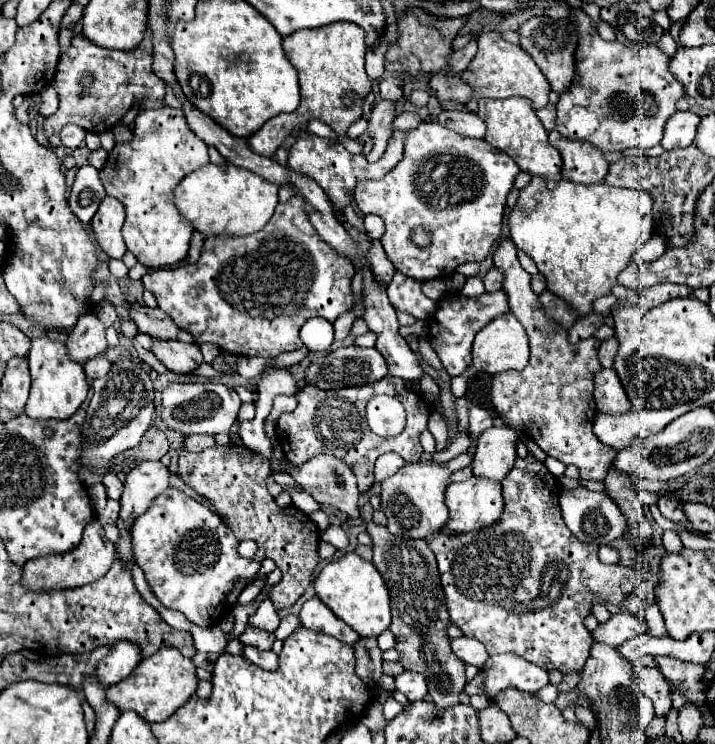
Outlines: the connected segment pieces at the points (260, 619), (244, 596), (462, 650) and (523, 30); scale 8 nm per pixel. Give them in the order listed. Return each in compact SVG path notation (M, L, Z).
M267 598L267 600L263 600L263 604L261 604L259 612L257 612L255 616L251 616L251 618L249 618L249 624L251 624L251 626L255 626L255 628L271 630L271 632L279 626L279 614L275 612L273 604L269 602L269 598Z
M261 576L259 580L255 580L255 582L247 584L247 586L245 586L245 590L241 592L241 596L239 596L237 604L245 604L245 602L251 602L251 600L255 600L255 598L257 598L257 594L263 590L265 578L267 578L267 576Z
M461 636L451 640L451 650L455 656L459 656L463 662L469 662L477 668L481 668L481 664L485 664L485 658L489 658L485 646L469 636Z
M537 16L527 20L525 24L521 24L519 28L521 34L521 48L525 48L531 58L535 60L535 64L541 68L541 72L545 74L545 78L551 84L551 90L563 94L575 74L575 50L577 50L577 42L579 42L579 34L577 28L573 26L571 20L555 20L551 16Z

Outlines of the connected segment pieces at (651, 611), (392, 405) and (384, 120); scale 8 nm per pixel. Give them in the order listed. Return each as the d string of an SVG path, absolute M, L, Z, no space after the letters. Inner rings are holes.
M653 604L653 606L645 606L641 616L645 618L647 626L649 626L649 634L655 634L655 636L665 636L665 626L663 626L663 616L659 612L659 608Z
M373 396L367 402L369 428L379 436L395 436L405 428L405 408L393 396Z
M379 100L369 116L369 132L373 138L373 150L367 154L369 162L377 162L387 146L387 140L391 138L391 122L395 118L395 102Z

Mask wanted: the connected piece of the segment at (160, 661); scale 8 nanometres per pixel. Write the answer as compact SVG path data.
M161 648L149 658L143 658L129 678L121 680L119 684L109 686L109 700L115 702L121 710L133 710L139 716L147 718L147 722L165 722L173 716L189 698L195 696L199 678L195 674L197 666L191 658L185 658L179 650Z

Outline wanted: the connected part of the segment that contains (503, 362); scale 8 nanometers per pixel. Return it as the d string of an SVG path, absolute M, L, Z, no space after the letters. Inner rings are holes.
M511 312L497 316L477 332L477 336L473 340L473 364L465 370L465 374L451 380L453 396L455 398L465 396L467 378L477 372L495 374L495 372L503 372L503 370L521 370L523 366L527 366L527 362L529 362L529 338L525 334L525 328L521 326L521 322L517 322L517 316L513 316Z

